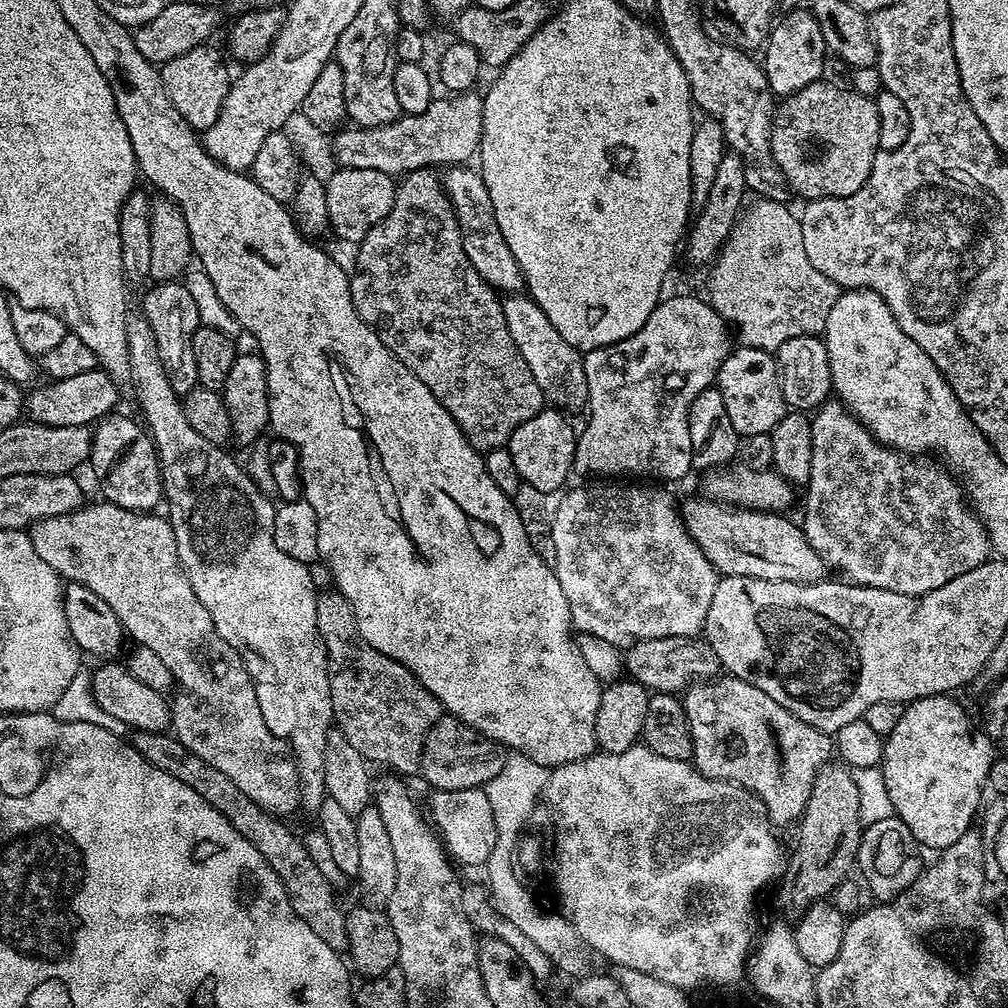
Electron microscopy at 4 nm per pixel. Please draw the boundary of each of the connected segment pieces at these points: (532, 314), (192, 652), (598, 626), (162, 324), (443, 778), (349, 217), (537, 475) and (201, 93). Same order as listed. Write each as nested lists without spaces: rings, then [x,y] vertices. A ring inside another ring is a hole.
[[[509,295],[503,305],[510,338],[514,338],[514,346],[518,346],[522,358],[526,358],[526,366],[530,366],[530,374],[534,374],[534,382],[538,382],[545,397],[549,401],[557,400],[552,401],[557,405],[583,405],[588,399],[588,387],[581,353],[570,346],[554,326],[550,326],[550,318],[546,318],[543,310],[527,295]]]
[[[99,502],[100,504],[85,503],[83,506],[76,508],[72,512],[67,512],[61,516],[54,518],[46,518],[40,520],[37,524],[32,525],[30,535],[32,537],[32,545],[34,551],[37,552],[38,558],[42,558],[42,562],[46,562],[46,566],[50,566],[50,570],[54,570],[65,581],[73,584],[81,584],[90,590],[94,590],[94,594],[98,594],[98,598],[102,598],[102,602],[106,602],[106,606],[110,606],[110,610],[114,610],[114,614],[122,622],[125,633],[129,637],[136,639],[135,643],[141,648],[149,648],[154,650],[154,654],[158,654],[158,658],[162,658],[162,662],[166,662],[166,666],[172,672],[172,679],[177,685],[181,684],[186,691],[192,696],[197,696],[204,704],[209,704],[216,712],[208,712],[204,716],[204,720],[196,720],[193,724],[177,723],[174,728],[174,735],[177,740],[182,742],[182,746],[187,752],[193,752],[202,758],[209,766],[214,766],[219,773],[226,774],[239,790],[262,807],[274,817],[287,818],[292,811],[300,808],[300,783],[298,782],[298,774],[296,773],[296,763],[292,760],[292,753],[285,741],[279,736],[272,733],[272,729],[268,727],[268,717],[266,708],[260,705],[261,693],[258,686],[250,678],[250,674],[246,670],[246,666],[242,662],[242,658],[234,650],[234,646],[230,646],[230,642],[226,642],[226,638],[222,638],[218,634],[218,630],[214,626],[214,622],[210,618],[206,606],[202,606],[202,602],[198,602],[198,594],[194,594],[194,586],[190,586],[188,576],[184,573],[184,567],[180,564],[178,558],[178,546],[174,542],[174,530],[172,525],[168,523],[163,515],[149,514],[146,512],[131,512],[125,508],[119,508],[116,504],[107,502]]]
[[[600,482],[604,484],[592,484],[589,488],[572,488],[561,495],[558,514],[554,514],[554,558],[556,563],[556,577],[562,586],[562,594],[566,594],[566,602],[570,606],[572,615],[572,627],[577,633],[602,638],[622,650],[627,650],[637,640],[649,640],[650,638],[670,638],[671,636],[695,636],[699,637],[704,630],[706,614],[710,610],[710,602],[714,598],[718,573],[716,567],[709,562],[706,554],[694,542],[694,538],[686,530],[684,517],[678,507],[678,500],[667,492],[667,487],[647,488],[644,482]]]
[[[156,282],[144,296],[143,319],[148,321],[154,336],[162,370],[176,391],[183,398],[191,388],[197,387],[198,366],[194,366],[194,334],[202,327],[196,303],[182,282]]]
[[[444,714],[438,722],[434,722],[430,734],[426,734],[419,773],[424,776],[429,789],[437,792],[483,789],[494,774],[502,770],[505,759],[505,749],[498,746],[496,741],[486,738],[456,717]]]
[[[337,167],[335,171],[332,177],[327,177],[324,185],[328,223],[333,233],[336,231],[346,243],[356,246],[374,226],[378,226],[378,222],[382,222],[382,218],[386,218],[386,214],[390,214],[397,181],[382,170]]]
[[[548,406],[534,418],[522,422],[518,430],[507,442],[510,458],[514,458],[514,466],[518,466],[518,474],[523,483],[534,486],[534,490],[560,492],[569,483],[568,471],[571,473],[576,459],[577,429],[555,407]],[[564,484],[564,485],[563,485]]]
[[[201,46],[186,54],[178,54],[178,58],[166,61],[159,69],[160,80],[164,83],[170,102],[174,102],[174,110],[178,110],[189,126],[197,130],[214,126],[230,87],[225,57],[222,52],[220,57],[219,50],[212,47]]]

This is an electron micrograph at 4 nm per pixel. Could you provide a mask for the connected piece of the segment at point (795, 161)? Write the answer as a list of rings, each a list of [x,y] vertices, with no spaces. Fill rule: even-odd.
[[[817,82],[792,93],[775,109],[772,117],[772,153],[774,162],[788,179],[793,193],[805,201],[821,200],[831,196],[849,196],[864,185],[874,158],[880,151],[880,119],[873,97],[864,96],[851,87],[839,83]]]

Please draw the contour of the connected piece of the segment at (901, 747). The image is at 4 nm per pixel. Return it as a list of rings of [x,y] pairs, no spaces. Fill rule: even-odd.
[[[945,694],[911,701],[905,707],[898,726],[894,726],[892,733],[885,739],[884,756],[880,763],[891,811],[925,849],[952,848],[954,842],[958,842],[958,838],[962,838],[962,834],[973,827],[972,819],[976,816],[980,795],[986,792],[990,766],[998,758],[993,737],[983,727],[974,728],[963,706],[952,699],[956,698]]]

